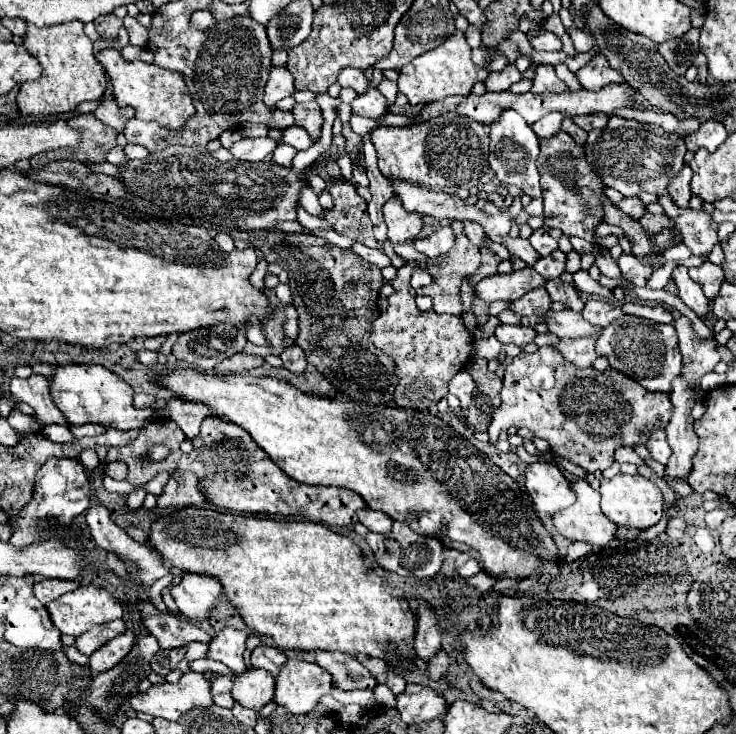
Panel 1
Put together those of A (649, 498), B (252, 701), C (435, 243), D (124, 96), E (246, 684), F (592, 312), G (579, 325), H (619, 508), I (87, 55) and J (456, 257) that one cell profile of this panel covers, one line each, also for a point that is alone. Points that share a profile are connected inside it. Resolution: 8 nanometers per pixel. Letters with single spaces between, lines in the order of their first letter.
A H
B E
C
D
F
G
I
J

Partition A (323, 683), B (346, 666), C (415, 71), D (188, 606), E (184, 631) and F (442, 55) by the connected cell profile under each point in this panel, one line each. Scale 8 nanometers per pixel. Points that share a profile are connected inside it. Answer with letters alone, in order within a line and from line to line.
A
B
C F
D
E

